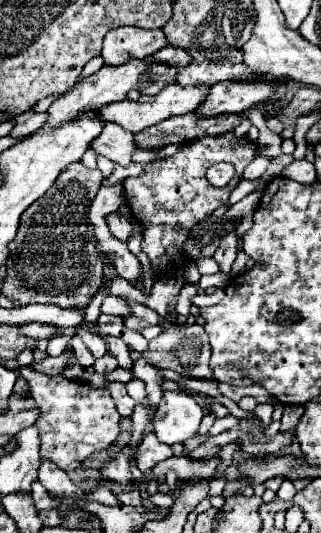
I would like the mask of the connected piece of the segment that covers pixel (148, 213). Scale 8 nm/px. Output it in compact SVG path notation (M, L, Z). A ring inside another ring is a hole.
M231 134L223 136L211 136L201 138L197 142L191 142L183 146L177 154L157 160L135 178L125 178L123 190L125 200L131 206L131 212L143 226L143 252L149 258L149 268L153 274L153 280L163 274L175 274L189 262L189 256L185 254L185 242L191 226L201 222L203 218L211 216L213 210L227 204L231 190L239 184L241 174L245 166L253 160L255 152L243 144L235 144L235 138ZM217 162L231 162L235 166L233 180L223 186L215 188L207 182L207 168Z

